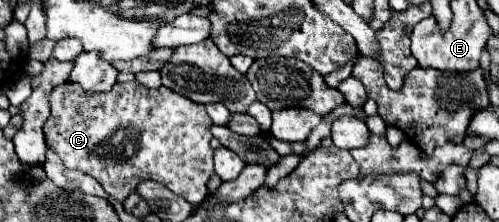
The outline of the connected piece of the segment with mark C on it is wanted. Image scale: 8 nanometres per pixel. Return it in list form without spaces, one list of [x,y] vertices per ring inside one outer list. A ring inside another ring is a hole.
[[[134,80],[114,84],[110,92],[88,92],[74,82],[66,82],[52,90],[50,106],[52,114],[44,124],[46,142],[56,150],[66,168],[90,174],[118,202],[124,202],[142,180],[158,180],[174,194],[186,198],[192,206],[200,206],[208,196],[206,182],[214,174],[214,150],[210,146],[212,120],[208,118],[204,104],[196,104],[166,86],[152,90]]]

